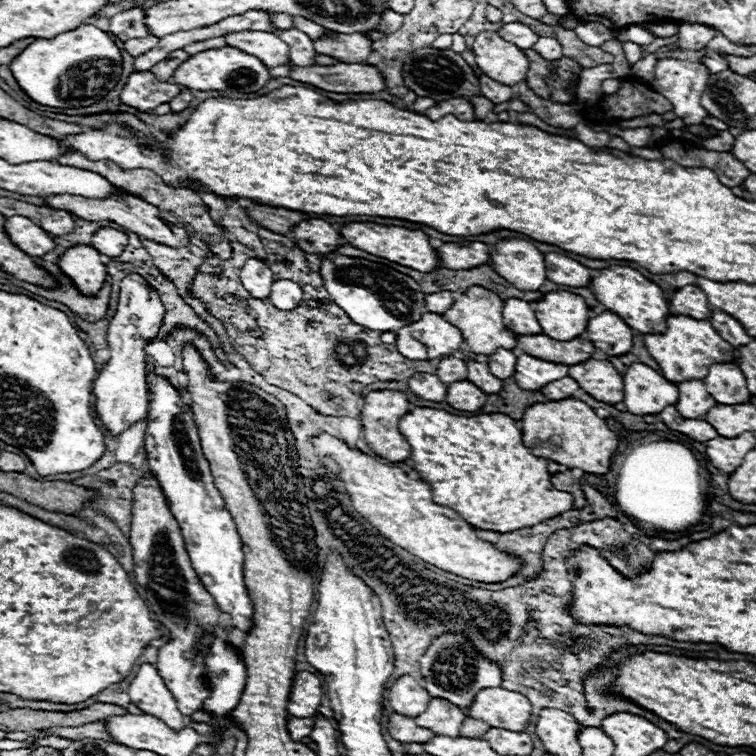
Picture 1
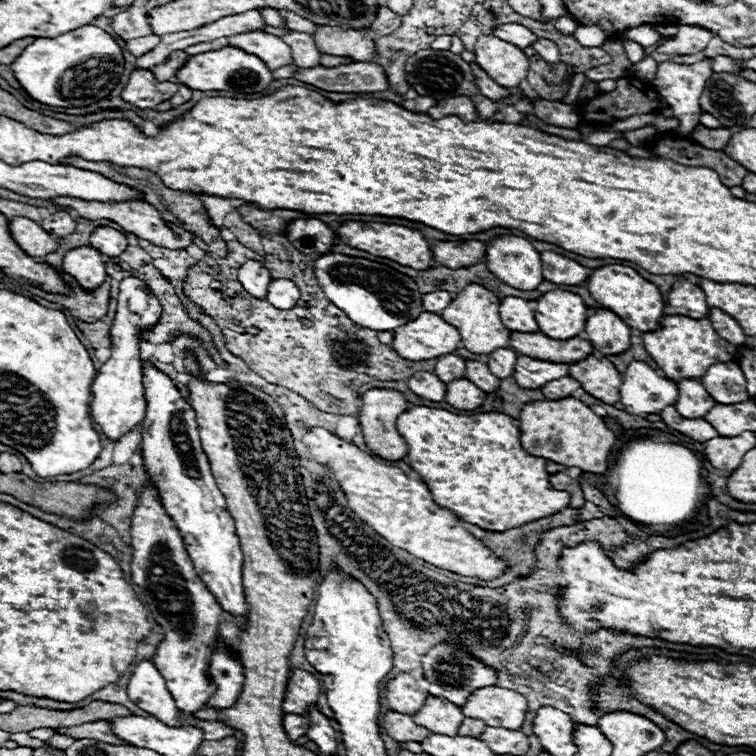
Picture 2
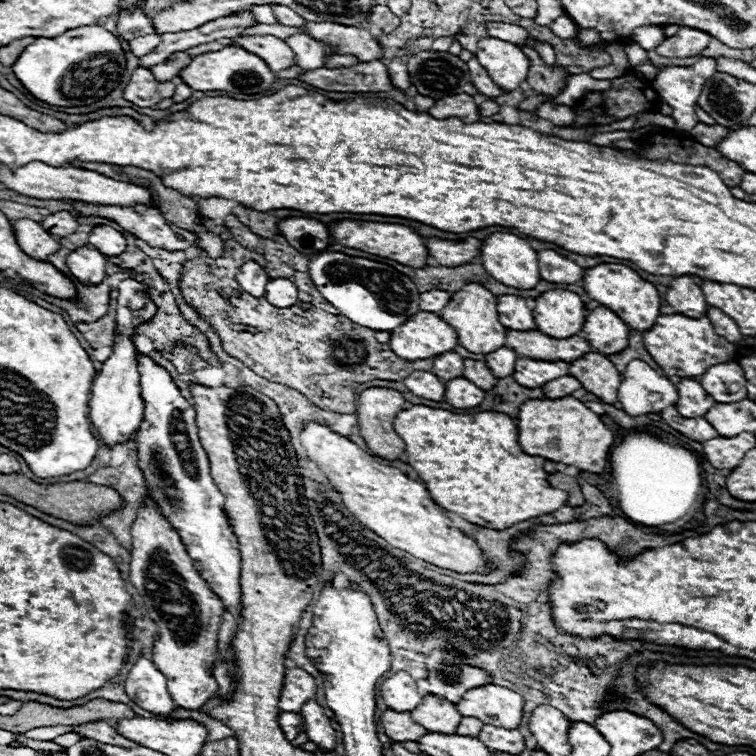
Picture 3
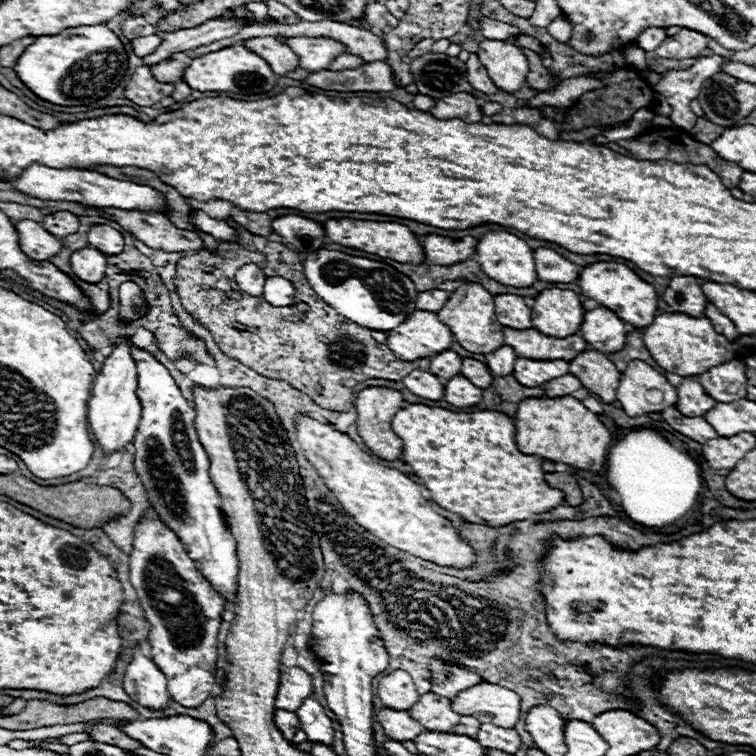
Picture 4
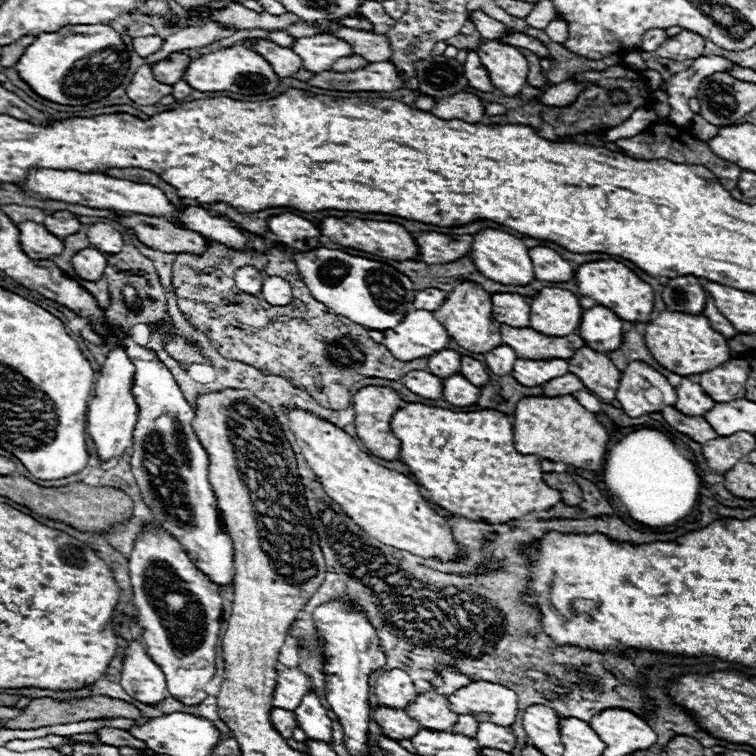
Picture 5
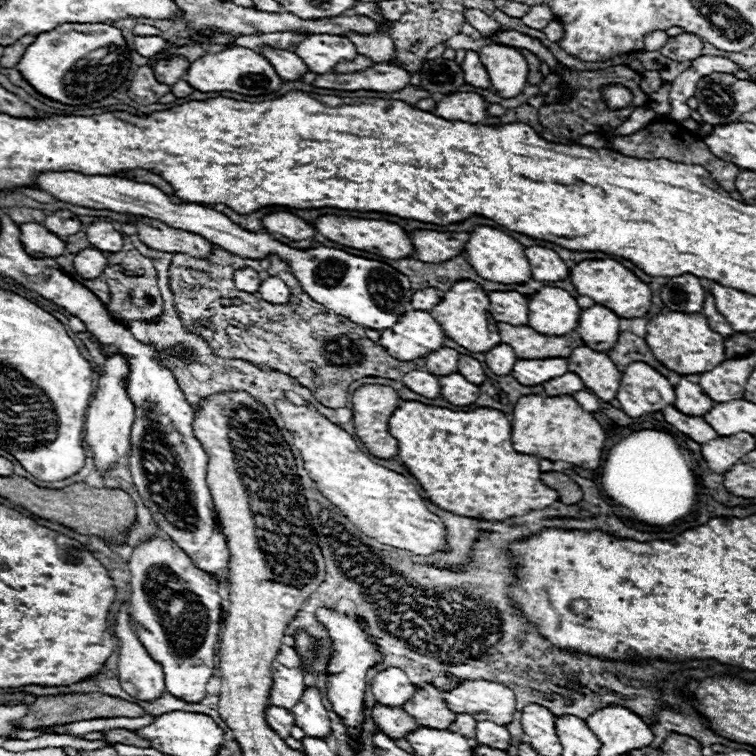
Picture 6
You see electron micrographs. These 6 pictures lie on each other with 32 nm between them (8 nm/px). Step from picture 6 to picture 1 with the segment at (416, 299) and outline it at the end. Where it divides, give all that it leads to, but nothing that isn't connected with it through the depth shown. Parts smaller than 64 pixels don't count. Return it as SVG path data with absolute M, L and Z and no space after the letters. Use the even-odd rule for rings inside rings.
M436 292L426 296L426 308L428 312L434 312L434 314L444 314L452 304L454 304L452 292Z

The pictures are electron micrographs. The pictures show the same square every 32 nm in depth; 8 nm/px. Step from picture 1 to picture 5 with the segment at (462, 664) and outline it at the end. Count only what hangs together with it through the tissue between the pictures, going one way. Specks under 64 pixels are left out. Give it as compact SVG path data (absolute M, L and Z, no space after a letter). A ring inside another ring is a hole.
M438 668L436 674L442 680L442 686L438 686L438 692L442 692L442 696L450 696L450 692L456 692L456 688L462 688L462 686L474 682L474 678L464 676L454 668Z

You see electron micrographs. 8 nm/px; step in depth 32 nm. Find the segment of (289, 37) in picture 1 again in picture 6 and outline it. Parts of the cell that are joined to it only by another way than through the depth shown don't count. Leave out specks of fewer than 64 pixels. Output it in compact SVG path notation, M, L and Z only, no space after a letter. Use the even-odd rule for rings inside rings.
M312 34L296 46L296 54L302 58L310 72L330 72L338 60L352 60L356 56L354 44L348 38L332 34Z

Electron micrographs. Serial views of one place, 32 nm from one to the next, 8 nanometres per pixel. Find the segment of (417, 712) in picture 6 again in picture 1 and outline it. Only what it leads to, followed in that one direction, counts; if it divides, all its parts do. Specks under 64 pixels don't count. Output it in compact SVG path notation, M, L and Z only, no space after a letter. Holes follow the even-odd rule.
M432 698L426 712L414 718L418 726L428 728L438 736L460 736L462 720L466 720L462 710L442 698Z

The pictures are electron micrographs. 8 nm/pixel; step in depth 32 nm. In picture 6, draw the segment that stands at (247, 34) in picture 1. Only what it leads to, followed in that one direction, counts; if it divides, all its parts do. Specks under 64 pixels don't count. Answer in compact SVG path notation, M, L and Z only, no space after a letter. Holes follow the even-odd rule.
M260 46L258 52L272 62L274 70L278 72L278 76L282 80L298 80L298 76L306 72L306 64L298 58L298 54L294 54L290 50L280 50L280 48L272 48L272 46Z

